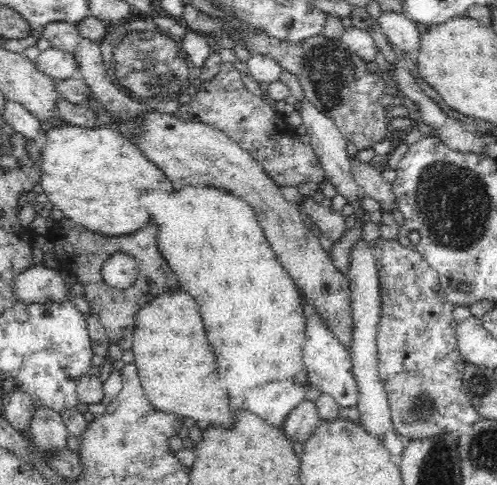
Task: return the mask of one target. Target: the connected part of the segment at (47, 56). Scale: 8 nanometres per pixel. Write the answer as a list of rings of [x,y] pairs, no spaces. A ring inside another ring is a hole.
[[[54,47],[40,52],[34,64],[40,72],[50,76],[56,82],[70,79],[72,74],[79,70],[72,53],[59,51]]]

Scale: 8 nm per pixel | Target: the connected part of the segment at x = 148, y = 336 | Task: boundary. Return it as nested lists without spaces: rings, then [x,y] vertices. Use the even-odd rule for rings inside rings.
[[[180,289],[159,295],[137,313],[131,352],[146,398],[158,411],[192,418],[196,423],[202,420],[220,424],[224,429],[233,427],[229,402],[212,402],[223,394],[218,388],[216,358],[207,340],[200,307],[188,293]]]

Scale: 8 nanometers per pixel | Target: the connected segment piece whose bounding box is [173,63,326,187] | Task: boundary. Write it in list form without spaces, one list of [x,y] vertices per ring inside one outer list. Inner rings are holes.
[[[223,63],[212,80],[196,86],[196,94],[192,94],[192,100],[182,103],[173,115],[187,120],[188,123],[209,124],[210,127],[222,131],[228,139],[258,161],[280,187],[302,186],[306,182],[320,183],[326,178],[313,146],[298,142],[296,132],[292,134],[292,126],[288,126],[288,132],[276,132],[276,126],[280,126],[276,118],[280,116],[274,114],[274,110],[264,99],[246,89],[242,74],[232,63]]]

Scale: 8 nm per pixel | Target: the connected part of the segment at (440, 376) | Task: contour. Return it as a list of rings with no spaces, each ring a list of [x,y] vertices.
[[[381,236],[372,242],[373,255],[376,257],[377,270],[379,273],[380,280],[380,297],[381,297],[381,318],[378,322],[377,331],[377,359],[378,359],[378,370],[379,379],[384,385],[384,390],[388,395],[389,408],[391,411],[391,422],[393,430],[396,431],[403,440],[410,439],[425,439],[433,437],[442,433],[456,433],[460,436],[464,434],[472,425],[477,424],[481,417],[477,414],[474,406],[468,400],[466,393],[463,389],[463,378],[465,360],[462,358],[459,352],[457,344],[457,324],[454,319],[454,310],[456,305],[452,305],[446,297],[446,292],[441,286],[439,281],[439,273],[433,270],[429,262],[422,257],[419,252],[406,247],[406,245],[400,244],[398,239],[383,239]]]

